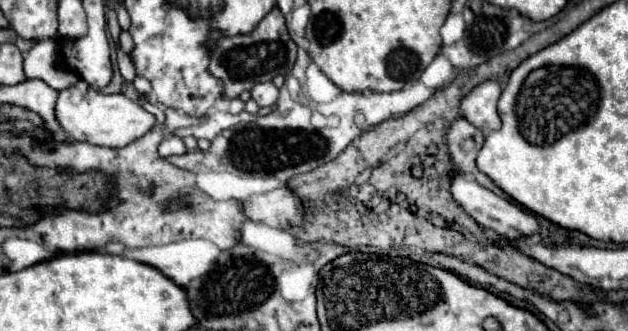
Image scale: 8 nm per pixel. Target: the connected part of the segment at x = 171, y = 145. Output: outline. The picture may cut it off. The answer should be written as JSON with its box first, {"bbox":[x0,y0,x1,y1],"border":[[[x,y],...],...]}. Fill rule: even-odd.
{"bbox":[159,135,187,157],"border":[[[167,135],[161,145],[159,145],[159,155],[161,157],[171,157],[171,155],[183,155],[187,149],[185,149],[185,143],[181,141],[181,137],[177,135]]]}

